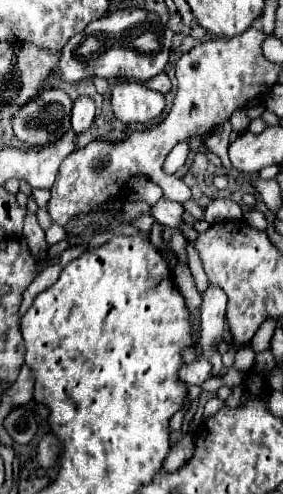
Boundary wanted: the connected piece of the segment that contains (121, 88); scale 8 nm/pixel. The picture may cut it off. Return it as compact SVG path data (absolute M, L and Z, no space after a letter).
M119 84L111 92L111 104L117 120L125 126L147 124L165 112L165 94L159 94L143 84Z

